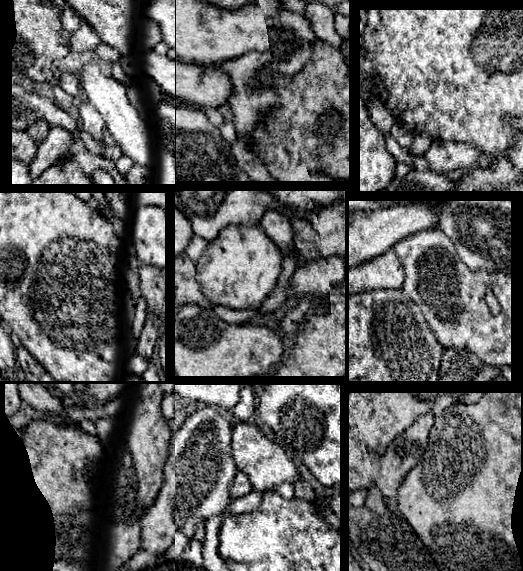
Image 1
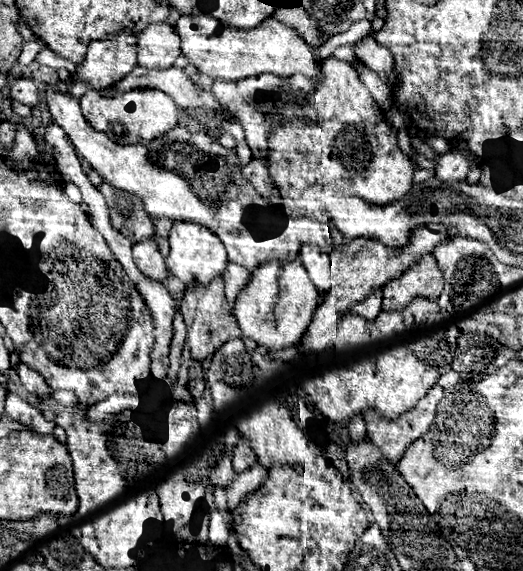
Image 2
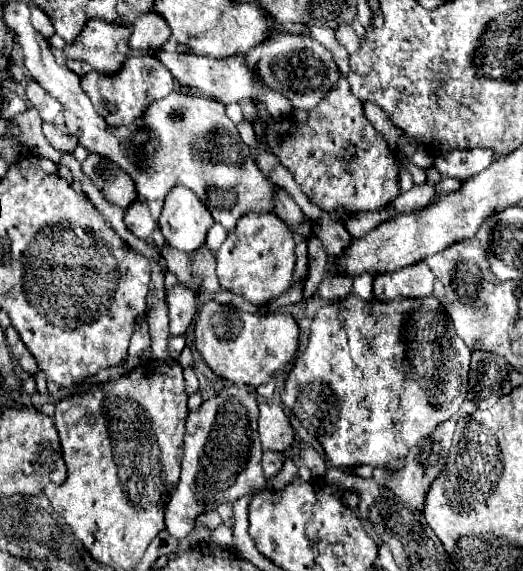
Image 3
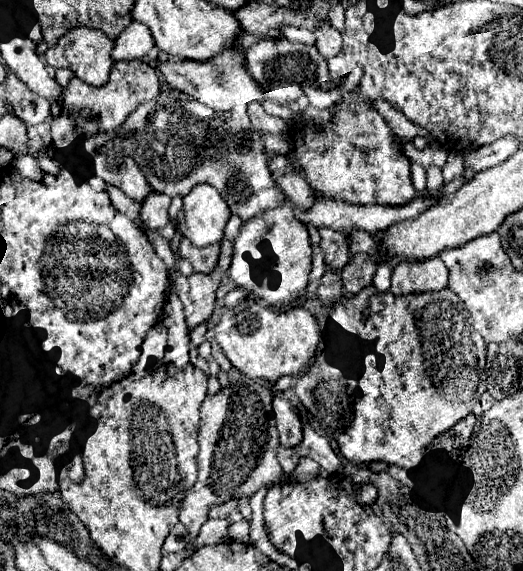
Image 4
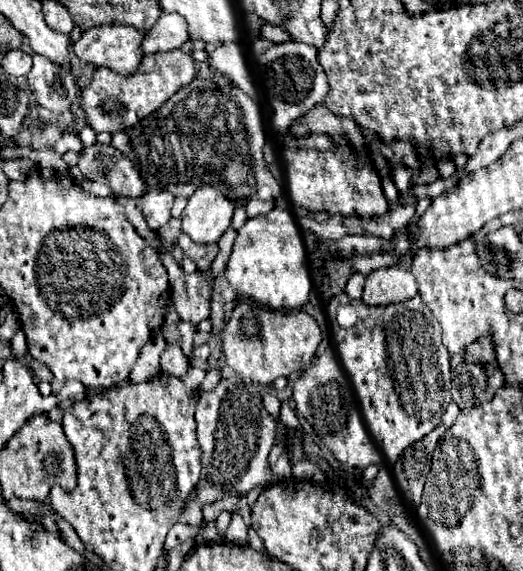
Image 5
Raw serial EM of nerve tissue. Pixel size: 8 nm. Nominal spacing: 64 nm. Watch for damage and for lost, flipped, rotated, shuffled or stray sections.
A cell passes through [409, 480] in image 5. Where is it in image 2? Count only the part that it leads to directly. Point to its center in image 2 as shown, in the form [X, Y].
[393, 437]

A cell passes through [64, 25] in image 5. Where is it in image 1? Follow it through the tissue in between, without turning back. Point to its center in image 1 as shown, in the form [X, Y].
[86, 39]

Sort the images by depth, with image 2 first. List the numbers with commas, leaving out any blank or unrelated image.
2, 1, 3, 4, 5

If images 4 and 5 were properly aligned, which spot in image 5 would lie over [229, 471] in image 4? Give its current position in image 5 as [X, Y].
[226, 471]

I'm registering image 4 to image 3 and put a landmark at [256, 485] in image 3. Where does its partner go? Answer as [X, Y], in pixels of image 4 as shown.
[272, 480]

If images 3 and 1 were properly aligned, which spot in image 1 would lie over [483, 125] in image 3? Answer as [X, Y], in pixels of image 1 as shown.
[480, 117]

